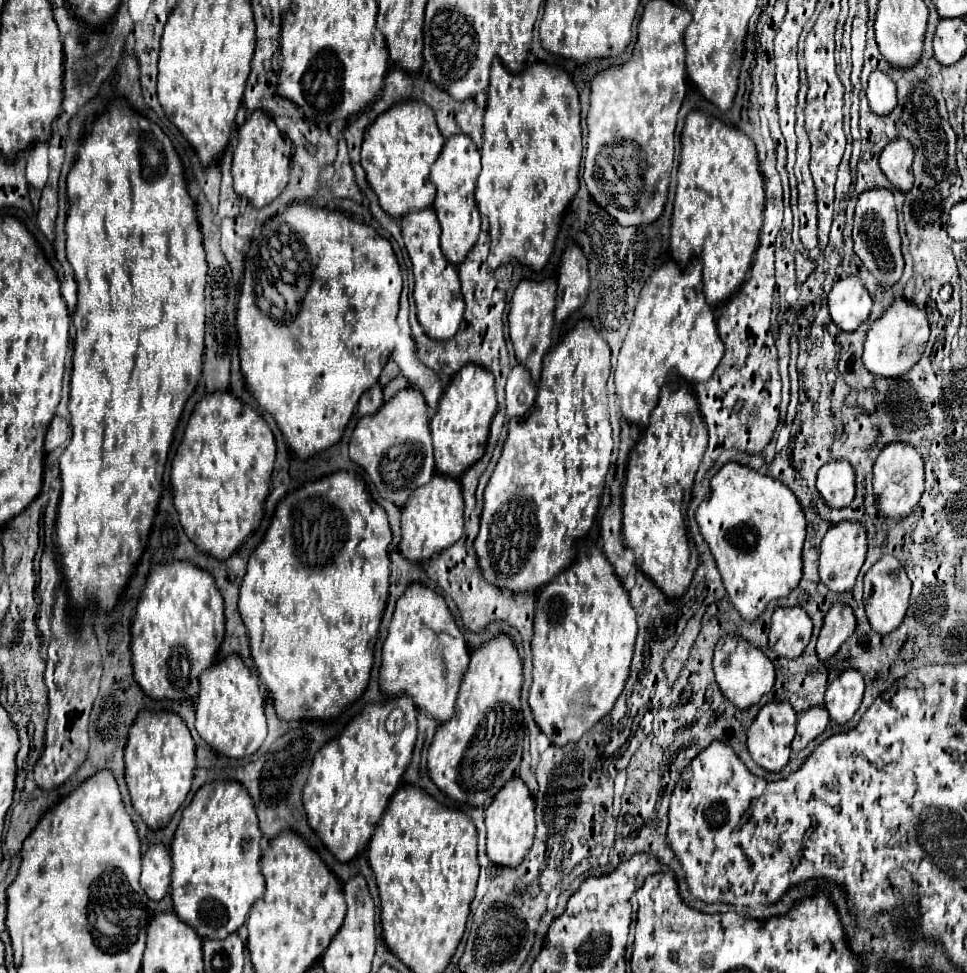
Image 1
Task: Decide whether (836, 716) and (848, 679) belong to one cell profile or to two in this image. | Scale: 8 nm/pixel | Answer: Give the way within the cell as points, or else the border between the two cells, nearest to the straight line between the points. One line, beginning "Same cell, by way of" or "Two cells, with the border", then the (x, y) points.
Same cell, by way of (840, 713), (858, 689)

